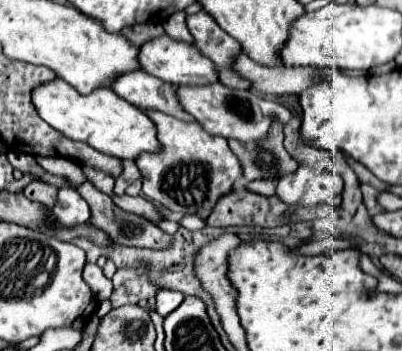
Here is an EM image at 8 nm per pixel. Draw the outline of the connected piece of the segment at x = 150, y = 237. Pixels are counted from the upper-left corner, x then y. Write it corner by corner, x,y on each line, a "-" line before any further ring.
90,181
82,183
76,191
80,193
82,199
85,199
90,207
90,223
94,223
94,227
102,229
114,243
132,245
132,247
148,247
148,249
168,249
172,245
172,239
174,239
172,235
164,233
158,225
154,225
152,221
148,221
136,213
120,211
120,207
116,207
114,201
108,195
104,195
102,191
98,191

